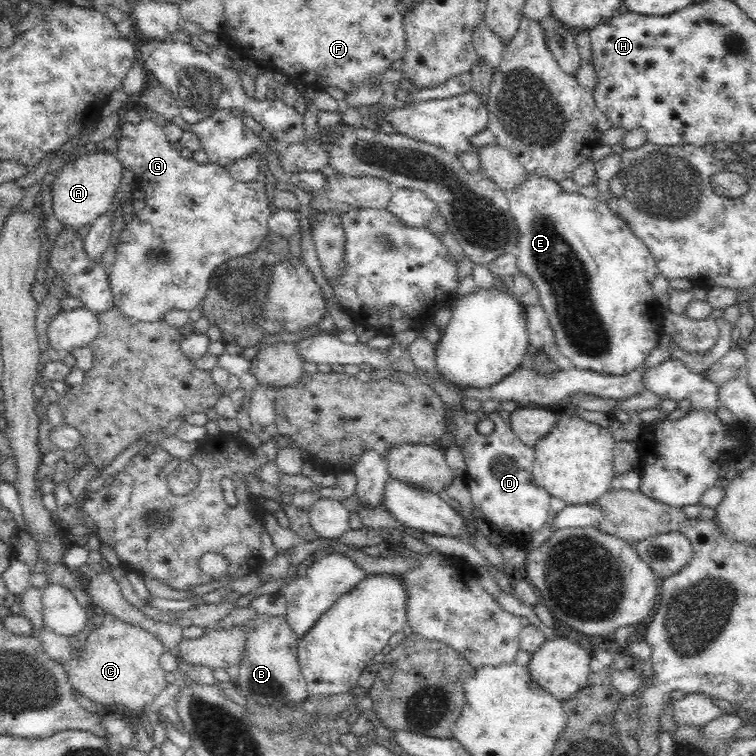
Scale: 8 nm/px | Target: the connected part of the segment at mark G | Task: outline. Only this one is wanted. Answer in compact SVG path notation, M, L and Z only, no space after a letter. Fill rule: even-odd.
M151 117L149 119L144 118L141 122L138 122L138 124L122 124L112 137L112 140L114 140L113 152L120 160L122 167L130 168L134 171L134 175L136 175L136 193L144 198L146 206L135 214L135 218L126 224L120 233L119 242L116 246L115 262L109 267L107 277L112 291L114 307L122 311L126 316L134 317L136 320L142 322L164 320L164 314L170 312L170 310L186 310L186 312L189 312L193 308L199 307L199 304L208 292L208 285L214 269L231 258L254 252L270 232L268 220L270 219L270 214L274 211L270 203L271 191L269 187L264 187L263 183L261 183L261 179L252 182L240 182L232 178L225 168L218 164L212 162L208 164L198 164L193 158L184 158L184 156L181 156L181 152L172 148L170 141L168 141L166 134L164 134L163 127L158 126L155 121L155 117Z

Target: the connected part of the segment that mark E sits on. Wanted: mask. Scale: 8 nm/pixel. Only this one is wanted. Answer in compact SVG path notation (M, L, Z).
M536 174L526 175L526 178L519 185L507 193L507 199L510 212L517 226L516 265L518 265L519 272L530 278L536 291L538 291L539 304L544 307L544 312L548 315L558 351L569 358L571 366L582 370L592 370L600 374L623 376L642 366L644 359L658 345L662 335L665 334L659 321L661 317L658 317L663 308L661 303L655 300L651 287L652 281L658 273L657 266L648 247L630 231L628 224L619 218L619 215L614 213L605 202L598 198L586 198L579 192L568 192L562 188L560 183L548 177L540 177Z

